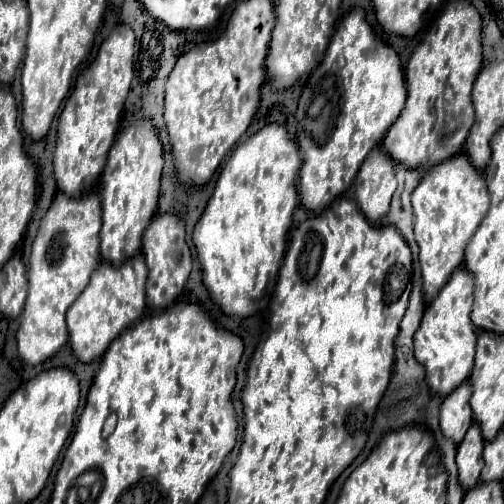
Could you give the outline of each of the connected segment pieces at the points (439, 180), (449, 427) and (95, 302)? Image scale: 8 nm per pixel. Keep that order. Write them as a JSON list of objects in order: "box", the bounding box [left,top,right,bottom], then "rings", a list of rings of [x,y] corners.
[{"box":[413,153,489,303],"rings":[[[461,153],[447,163],[435,165],[427,171],[413,191],[413,221],[415,239],[419,245],[419,261],[423,271],[423,295],[431,303],[449,275],[461,267],[465,247],[489,209],[489,191],[481,171],[471,167],[471,161]]]},{"box":[439,383,473,445],"rings":[[[463,383],[447,399],[443,399],[439,419],[443,435],[459,445],[473,423],[473,411],[469,405],[469,383]]]},{"box":[67,255,147,363],"rings":[[[141,255],[129,259],[119,269],[113,269],[109,263],[99,263],[99,267],[91,275],[89,285],[67,311],[69,343],[75,357],[81,363],[91,363],[93,359],[101,357],[107,351],[111,339],[115,339],[123,329],[127,329],[131,323],[143,317],[145,281],[147,281],[147,267]]]}]

